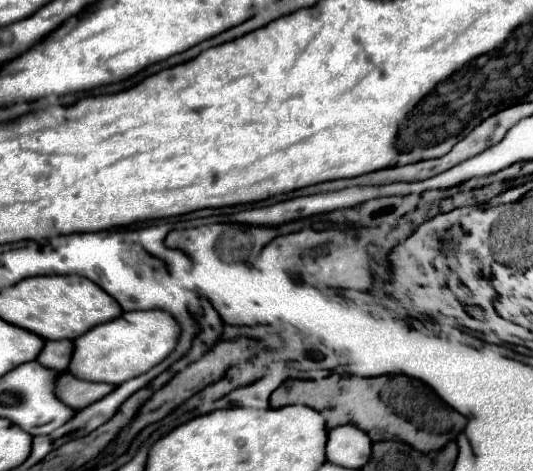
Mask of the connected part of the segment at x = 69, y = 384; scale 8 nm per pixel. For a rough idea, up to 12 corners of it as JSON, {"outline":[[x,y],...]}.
{"outline":[[57,379],[57,395],[73,409],[103,399],[115,385],[77,379]]}

